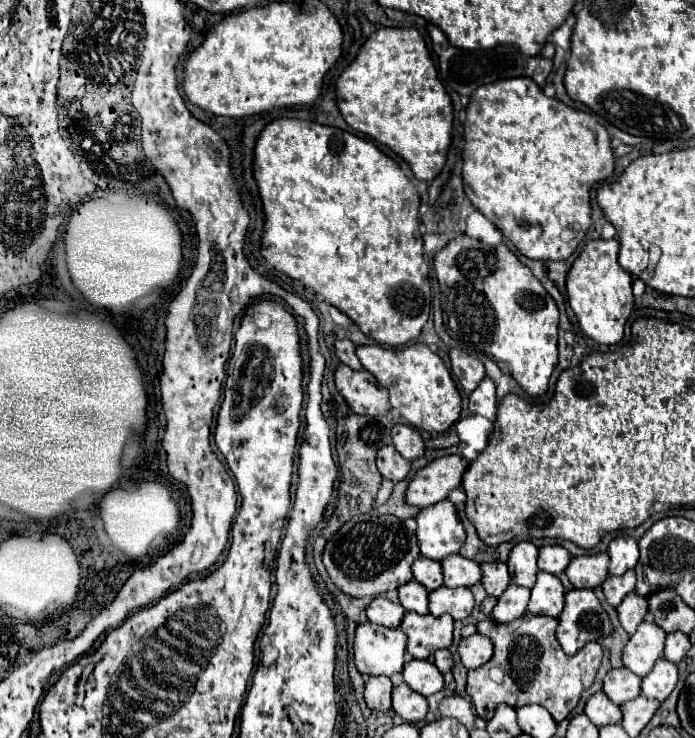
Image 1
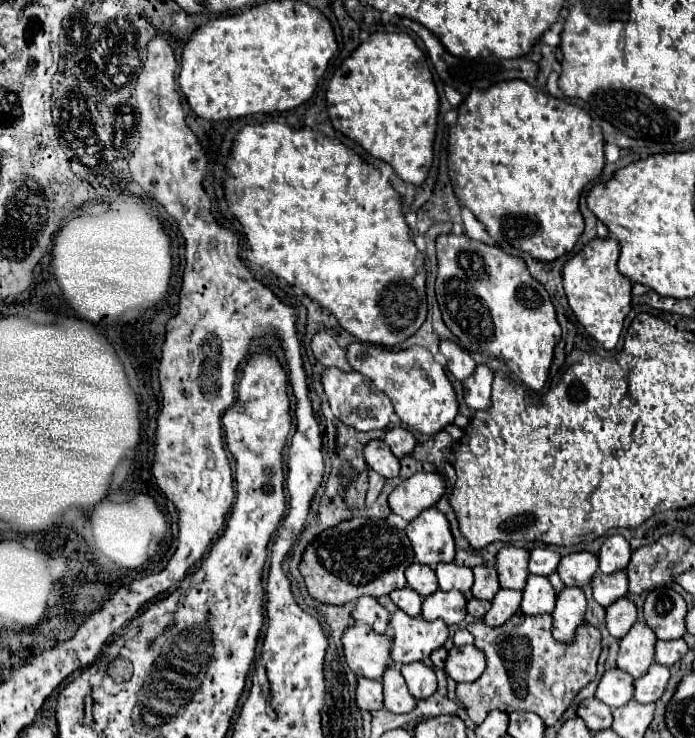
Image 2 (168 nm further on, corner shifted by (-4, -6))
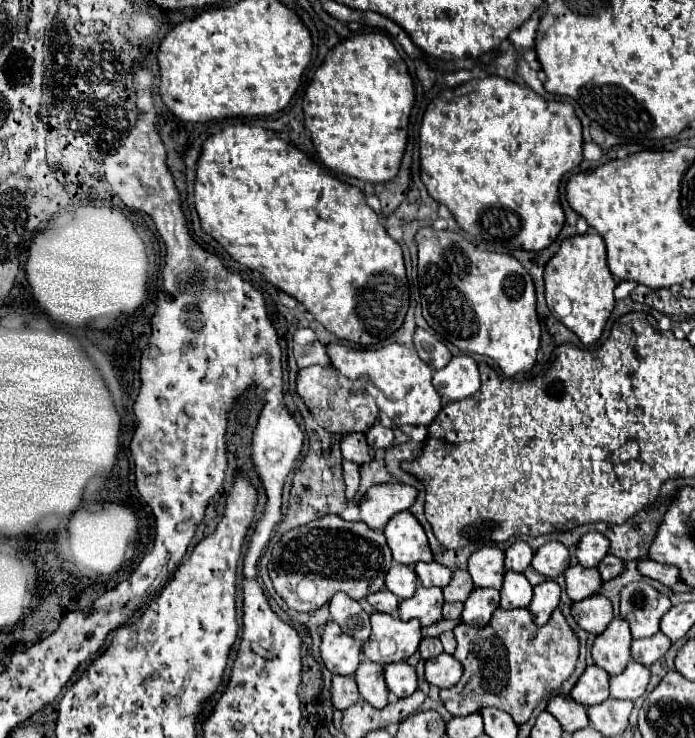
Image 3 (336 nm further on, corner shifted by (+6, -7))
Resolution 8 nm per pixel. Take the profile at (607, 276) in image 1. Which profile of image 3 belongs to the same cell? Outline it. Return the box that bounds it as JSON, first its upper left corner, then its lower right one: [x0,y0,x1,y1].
[544,230,616,344]

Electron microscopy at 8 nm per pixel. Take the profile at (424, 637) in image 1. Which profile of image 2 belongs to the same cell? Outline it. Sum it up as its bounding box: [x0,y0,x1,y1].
[390,611,448,663]

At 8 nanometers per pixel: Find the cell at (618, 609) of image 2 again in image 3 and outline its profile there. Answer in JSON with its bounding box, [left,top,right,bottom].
[570,594,612,634]

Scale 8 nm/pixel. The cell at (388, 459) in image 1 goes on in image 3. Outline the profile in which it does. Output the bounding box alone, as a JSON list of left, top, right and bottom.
[340,432,374,464]

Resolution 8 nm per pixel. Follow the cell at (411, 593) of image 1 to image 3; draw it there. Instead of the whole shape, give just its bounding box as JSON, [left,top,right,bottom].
[366,590,400,614]

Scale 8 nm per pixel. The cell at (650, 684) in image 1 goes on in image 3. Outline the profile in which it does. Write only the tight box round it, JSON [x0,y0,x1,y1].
[610,660,650,700]

